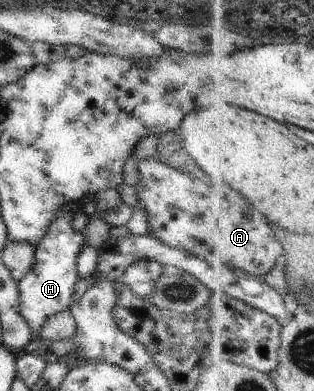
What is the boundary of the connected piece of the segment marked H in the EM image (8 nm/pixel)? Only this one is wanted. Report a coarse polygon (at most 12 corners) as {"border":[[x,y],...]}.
{"border":[[62,207],[18,284],[20,313],[39,338],[71,306],[87,245],[77,208]]}

